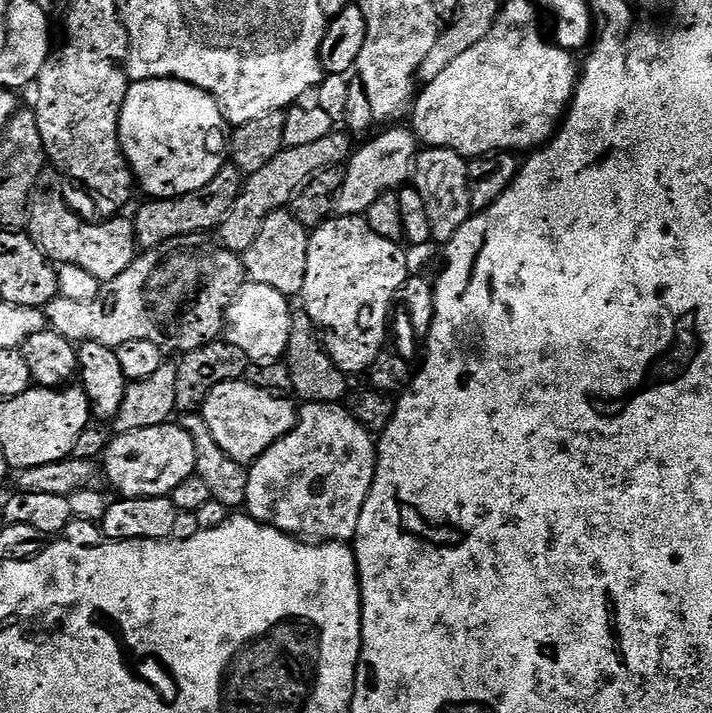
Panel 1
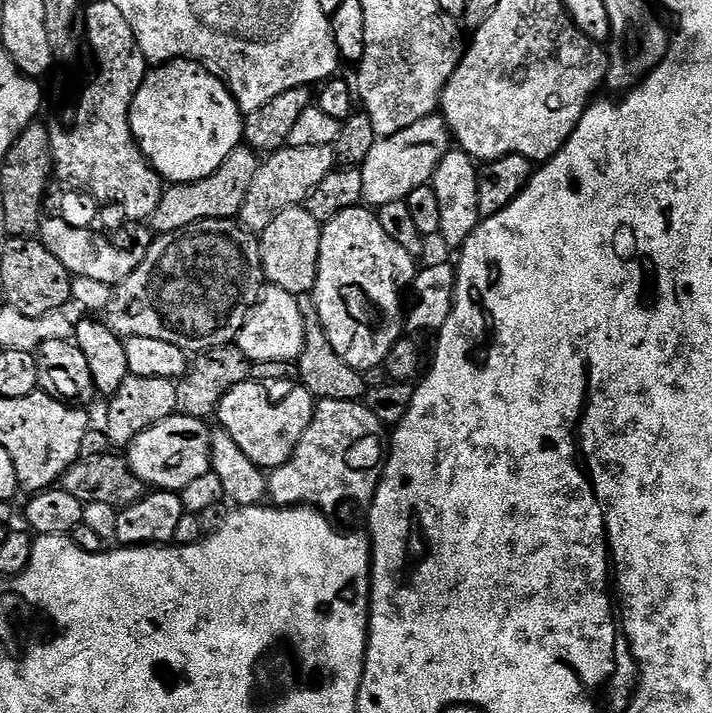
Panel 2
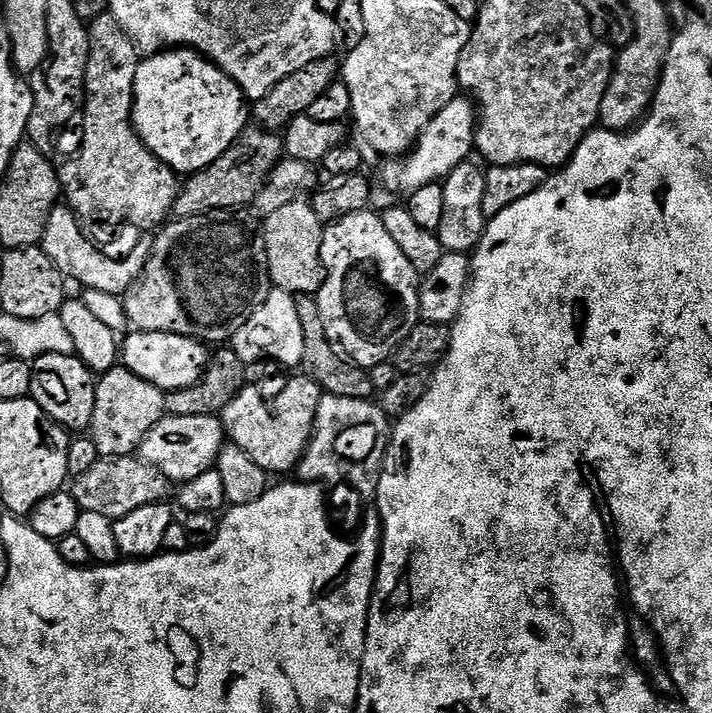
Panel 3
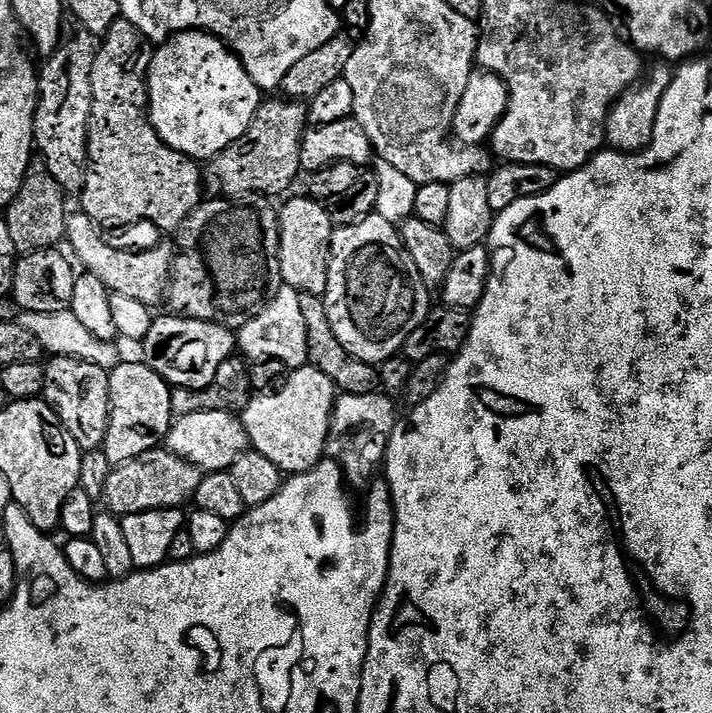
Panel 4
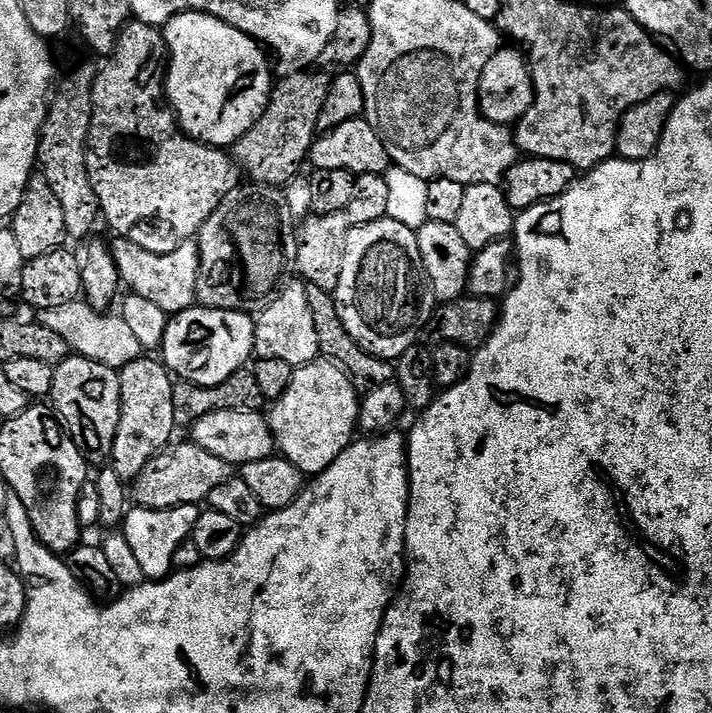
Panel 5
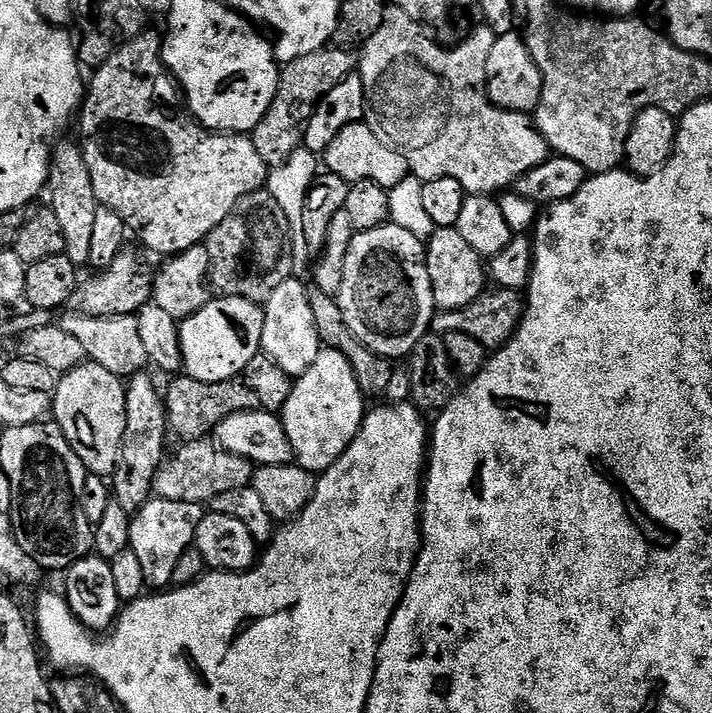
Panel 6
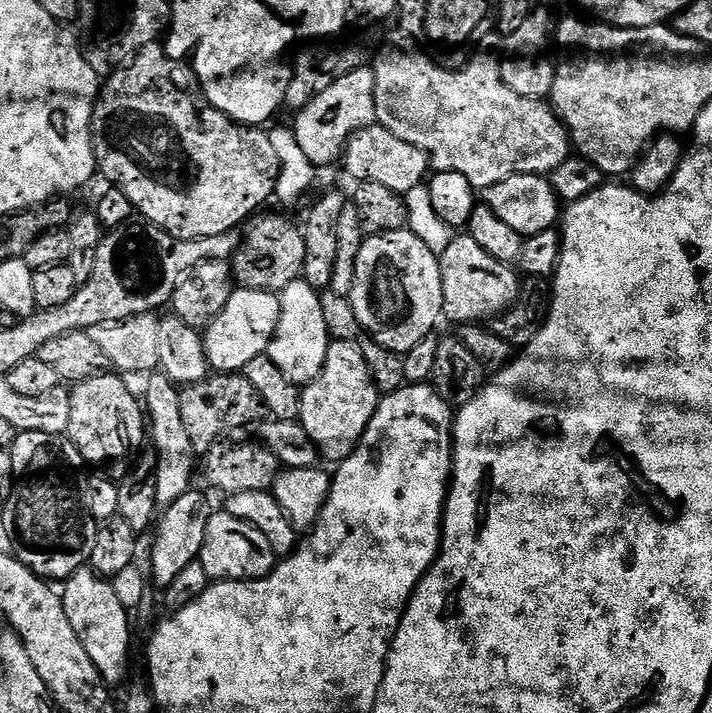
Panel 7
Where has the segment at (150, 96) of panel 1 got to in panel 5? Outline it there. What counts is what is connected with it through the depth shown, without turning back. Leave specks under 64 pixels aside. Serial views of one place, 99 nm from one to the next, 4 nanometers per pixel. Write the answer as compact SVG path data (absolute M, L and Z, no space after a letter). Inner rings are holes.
M183 12L174 18L170 18L170 22L163 25L164 47L166 49L166 76L168 72L168 81L163 81L162 88L168 91L167 107L174 113L174 119L181 132L185 136L190 136L194 140L199 140L202 144L211 144L213 148L227 149L229 146L235 145L236 141L241 140L252 127L255 126L256 120L266 110L268 105L268 97L272 95L274 87L274 75L268 69L268 62L264 58L265 51L257 41L251 36L245 34L242 30L238 30L234 26L230 26L226 22L222 22L218 18L214 18L205 12Z

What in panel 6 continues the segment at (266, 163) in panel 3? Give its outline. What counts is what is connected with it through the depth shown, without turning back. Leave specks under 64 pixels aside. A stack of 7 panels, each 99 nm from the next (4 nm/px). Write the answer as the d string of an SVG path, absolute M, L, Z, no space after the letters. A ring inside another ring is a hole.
M335 46L320 48L314 54L306 54L294 62L283 65L274 102L250 136L258 154L262 154L266 163L277 166L287 162L292 152L301 147L304 138L303 127L314 114L320 99L330 94L330 90L334 90L338 82L353 75L357 68L357 53L347 52L346 49Z

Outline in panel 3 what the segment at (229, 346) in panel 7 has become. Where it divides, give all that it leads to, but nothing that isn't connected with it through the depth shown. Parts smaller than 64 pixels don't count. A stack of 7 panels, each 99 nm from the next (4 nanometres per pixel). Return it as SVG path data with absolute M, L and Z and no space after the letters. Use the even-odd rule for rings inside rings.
M129 331L122 340L122 364L131 372L138 374L140 378L158 386L165 394L179 392L182 388L192 388L203 378L210 363L210 352L195 336L183 336L182 334L170 334L169 332L137 332Z

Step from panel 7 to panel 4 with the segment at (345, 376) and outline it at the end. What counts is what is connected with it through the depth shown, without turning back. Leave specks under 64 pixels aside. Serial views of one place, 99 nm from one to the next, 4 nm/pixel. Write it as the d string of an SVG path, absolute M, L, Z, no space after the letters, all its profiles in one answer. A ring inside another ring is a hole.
M311 366L295 369L275 390L253 395L244 407L242 419L251 447L285 474L309 472L325 459L337 399L336 383L322 370Z

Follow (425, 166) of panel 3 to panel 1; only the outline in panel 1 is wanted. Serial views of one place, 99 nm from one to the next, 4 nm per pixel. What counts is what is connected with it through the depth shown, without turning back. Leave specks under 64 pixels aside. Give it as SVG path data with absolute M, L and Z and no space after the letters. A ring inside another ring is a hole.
M411 127L392 128L374 140L369 139L362 148L353 151L346 167L343 186L336 196L335 211L341 216L359 216L386 192L409 183L418 155L418 139Z

